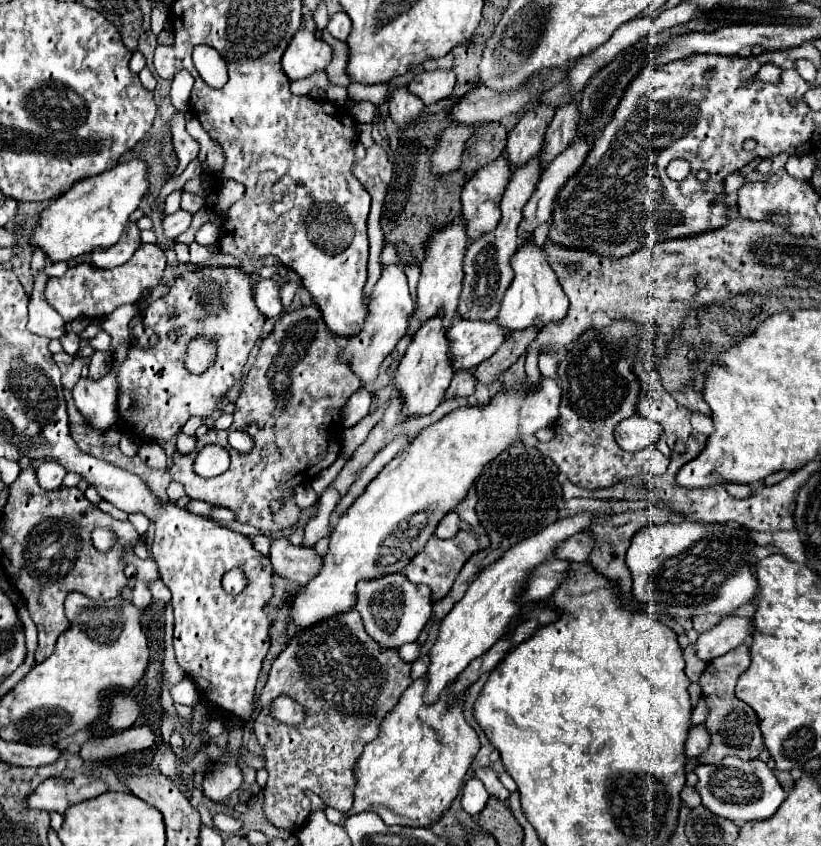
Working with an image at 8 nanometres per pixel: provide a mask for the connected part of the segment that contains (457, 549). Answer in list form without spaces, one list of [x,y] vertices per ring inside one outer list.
[[[459,531],[453,539],[439,539],[439,537],[431,537],[425,545],[425,549],[415,555],[409,565],[403,569],[405,577],[413,583],[425,583],[431,587],[431,597],[433,601],[439,601],[443,599],[451,585],[455,583],[455,577],[459,575],[461,567],[465,565],[465,561],[479,549],[485,549],[489,545],[489,537],[483,533],[483,531]]]

